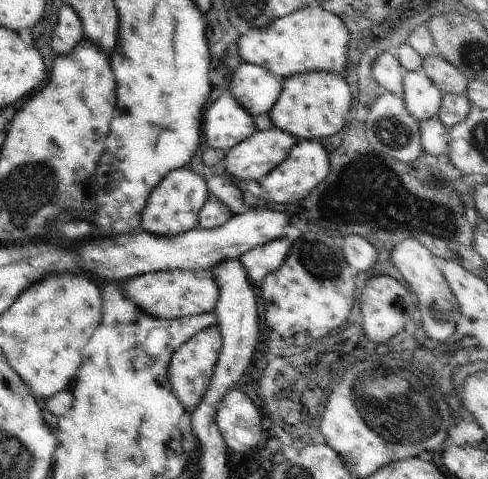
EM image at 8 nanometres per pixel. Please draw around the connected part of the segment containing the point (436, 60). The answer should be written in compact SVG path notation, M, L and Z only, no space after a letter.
M440 53L426 55L422 59L421 70L434 82L441 93L460 94L466 96L466 87L471 82L460 73L449 61L446 61Z

